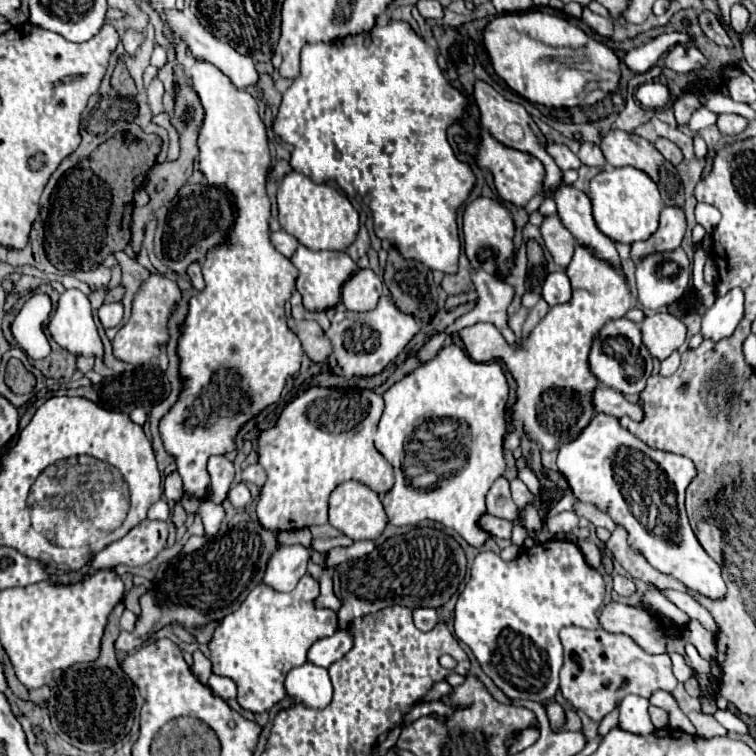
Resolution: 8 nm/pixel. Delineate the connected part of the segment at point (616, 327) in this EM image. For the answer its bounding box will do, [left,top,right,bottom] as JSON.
[589,318,651,396]

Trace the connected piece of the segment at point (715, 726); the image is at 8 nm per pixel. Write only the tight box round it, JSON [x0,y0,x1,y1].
[687,712,727,738]

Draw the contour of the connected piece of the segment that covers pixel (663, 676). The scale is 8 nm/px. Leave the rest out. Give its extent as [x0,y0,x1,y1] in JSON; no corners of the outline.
[561,626,677,722]

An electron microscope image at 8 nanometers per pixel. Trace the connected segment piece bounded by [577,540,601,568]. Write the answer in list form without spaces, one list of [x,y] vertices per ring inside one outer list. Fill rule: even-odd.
[[[583,540],[583,542],[577,542],[577,546],[581,548],[581,552],[583,552],[585,560],[587,560],[587,562],[589,562],[593,568],[599,568],[599,562],[601,562],[601,554],[599,554],[599,548],[597,548],[597,544]]]

